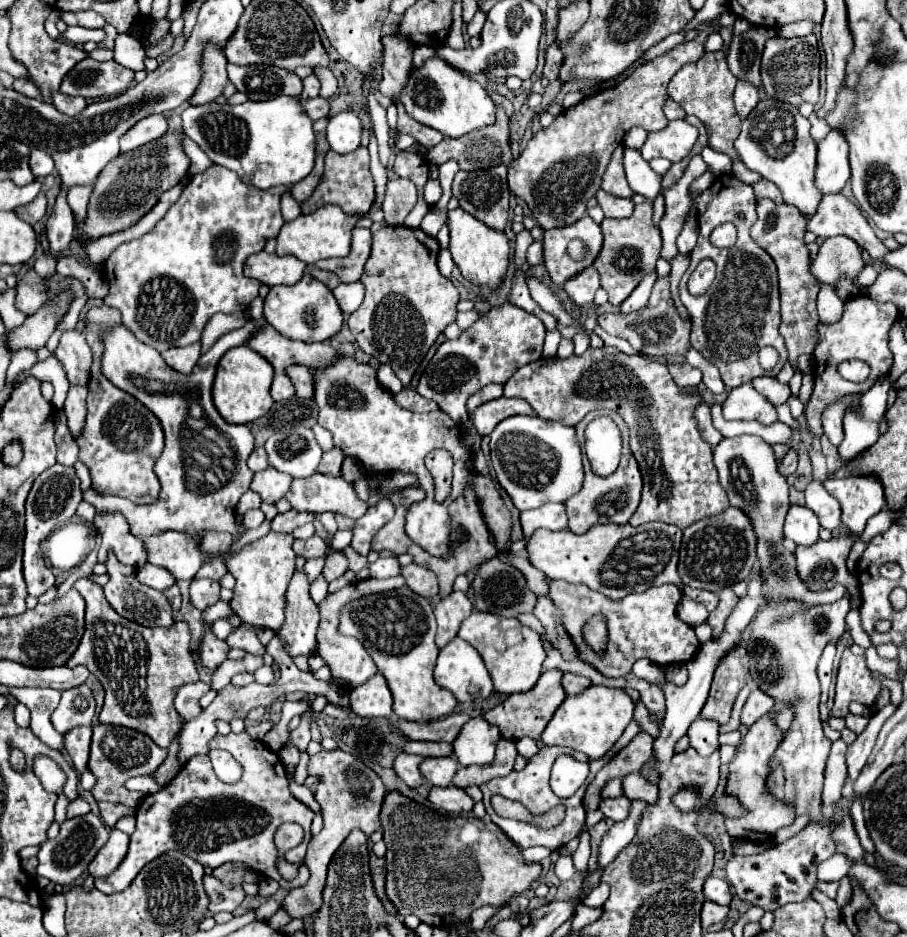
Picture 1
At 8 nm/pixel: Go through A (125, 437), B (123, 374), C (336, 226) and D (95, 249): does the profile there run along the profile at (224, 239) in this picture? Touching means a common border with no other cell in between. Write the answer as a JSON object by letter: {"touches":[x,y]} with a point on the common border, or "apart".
{"A":{"touches":[115,308]},"B":{"touches":[138,338]},"C":{"touches":[280,228]},"D":{"touches":[109,255]}}

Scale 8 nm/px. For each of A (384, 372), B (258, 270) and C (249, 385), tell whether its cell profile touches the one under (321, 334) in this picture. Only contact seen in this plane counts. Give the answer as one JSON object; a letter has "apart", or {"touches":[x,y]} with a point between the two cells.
{"A":"apart","B":{"touches":[289,284]},"C":"apart"}

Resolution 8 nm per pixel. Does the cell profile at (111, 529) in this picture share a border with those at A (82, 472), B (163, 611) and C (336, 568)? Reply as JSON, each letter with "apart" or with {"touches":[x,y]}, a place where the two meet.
{"A":"apart","B":{"touches":[118,560]},"C":"apart"}

